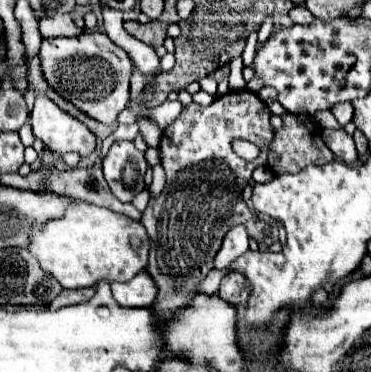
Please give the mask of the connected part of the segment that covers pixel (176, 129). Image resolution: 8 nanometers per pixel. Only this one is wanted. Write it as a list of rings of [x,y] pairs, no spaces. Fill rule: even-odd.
[[[239,90],[215,98],[211,106],[199,106],[193,102],[183,108],[179,118],[167,130],[163,130],[159,152],[167,184],[159,196],[149,200],[141,216],[141,224],[151,240],[149,264],[145,270],[157,286],[157,298],[151,310],[161,326],[179,310],[187,308],[199,294],[197,286],[205,280],[207,272],[213,270],[215,254],[233,226],[243,224],[247,230],[253,230],[253,238],[259,244],[273,244],[279,240],[277,230],[257,220],[241,196],[253,170],[267,162],[265,156],[273,138],[269,118],[271,112],[257,94]],[[235,138],[253,142],[261,150],[259,158],[253,162],[239,158],[231,146]]]

